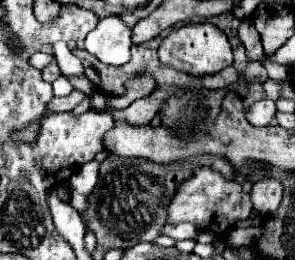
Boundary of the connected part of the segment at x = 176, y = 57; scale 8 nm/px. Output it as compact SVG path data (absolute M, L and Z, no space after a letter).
M191 22L169 32L169 36L159 46L159 60L173 70L195 76L211 76L233 64L233 48L225 32L221 32L215 24Z

